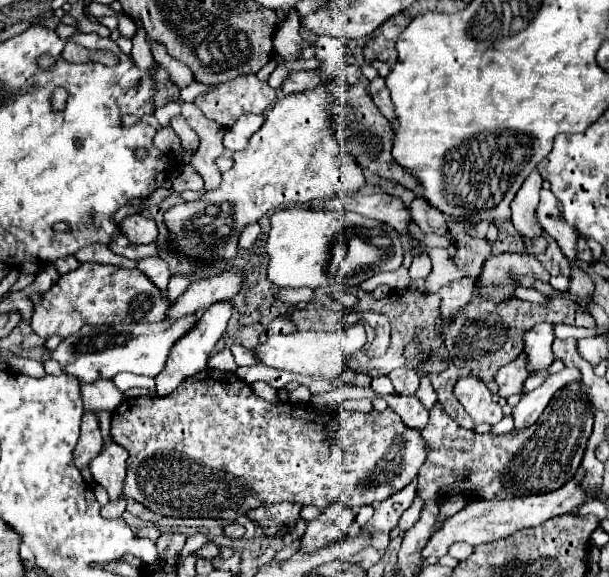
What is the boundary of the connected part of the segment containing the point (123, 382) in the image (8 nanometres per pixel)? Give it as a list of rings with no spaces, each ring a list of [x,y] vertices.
[[[121,373],[113,381],[115,381],[115,385],[121,393],[125,393],[127,389],[133,389],[133,387],[155,389],[155,379],[153,377],[139,377],[139,375],[131,375],[131,373]]]

